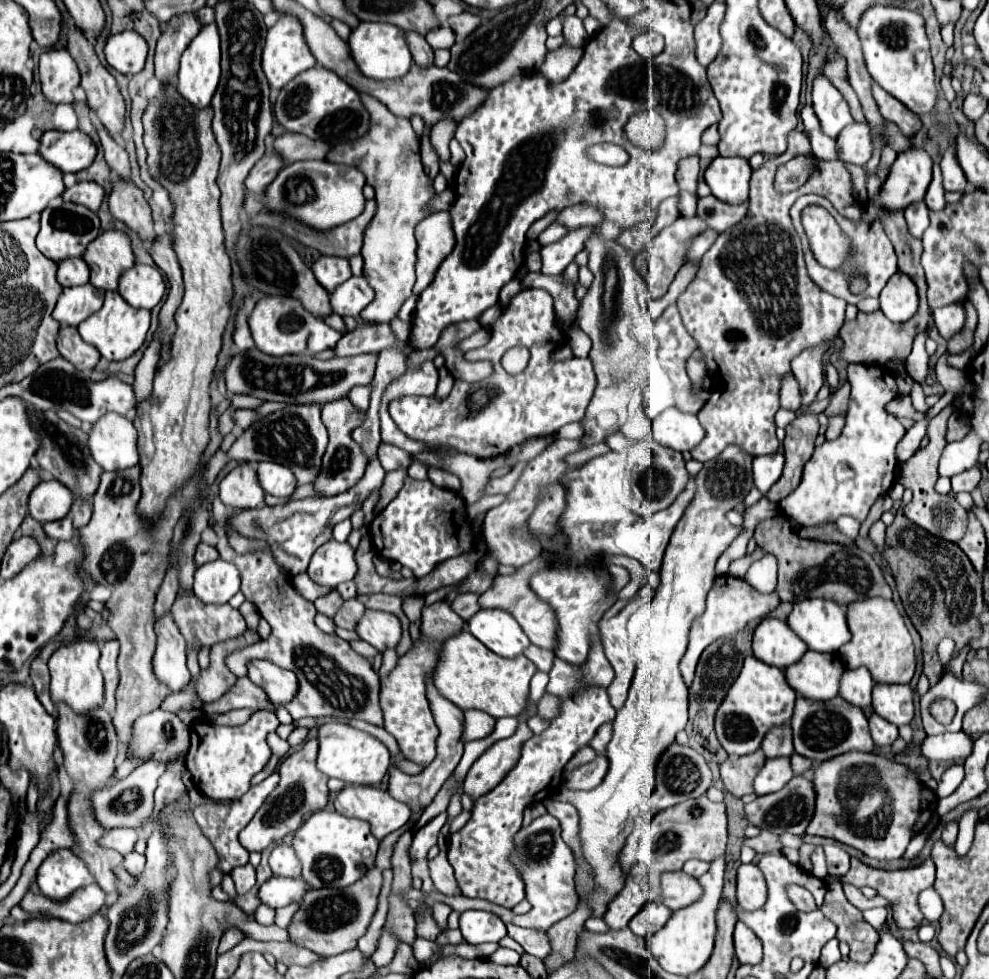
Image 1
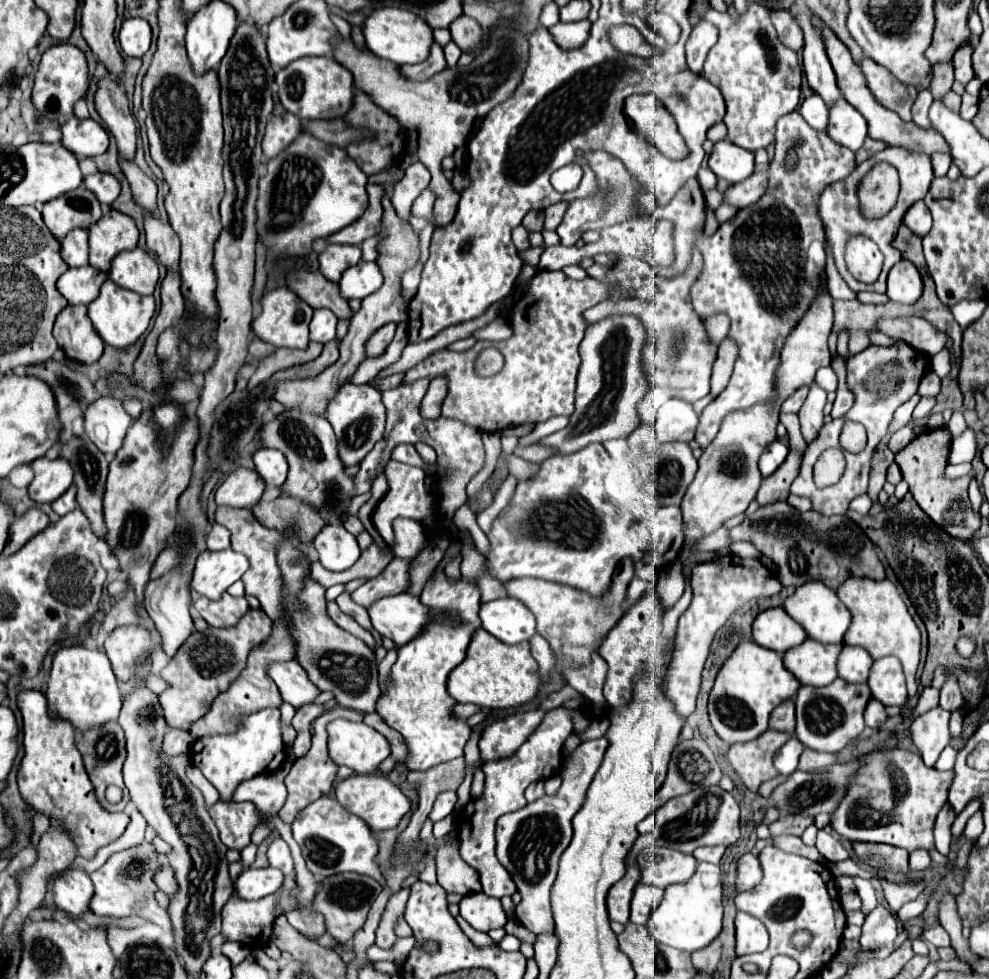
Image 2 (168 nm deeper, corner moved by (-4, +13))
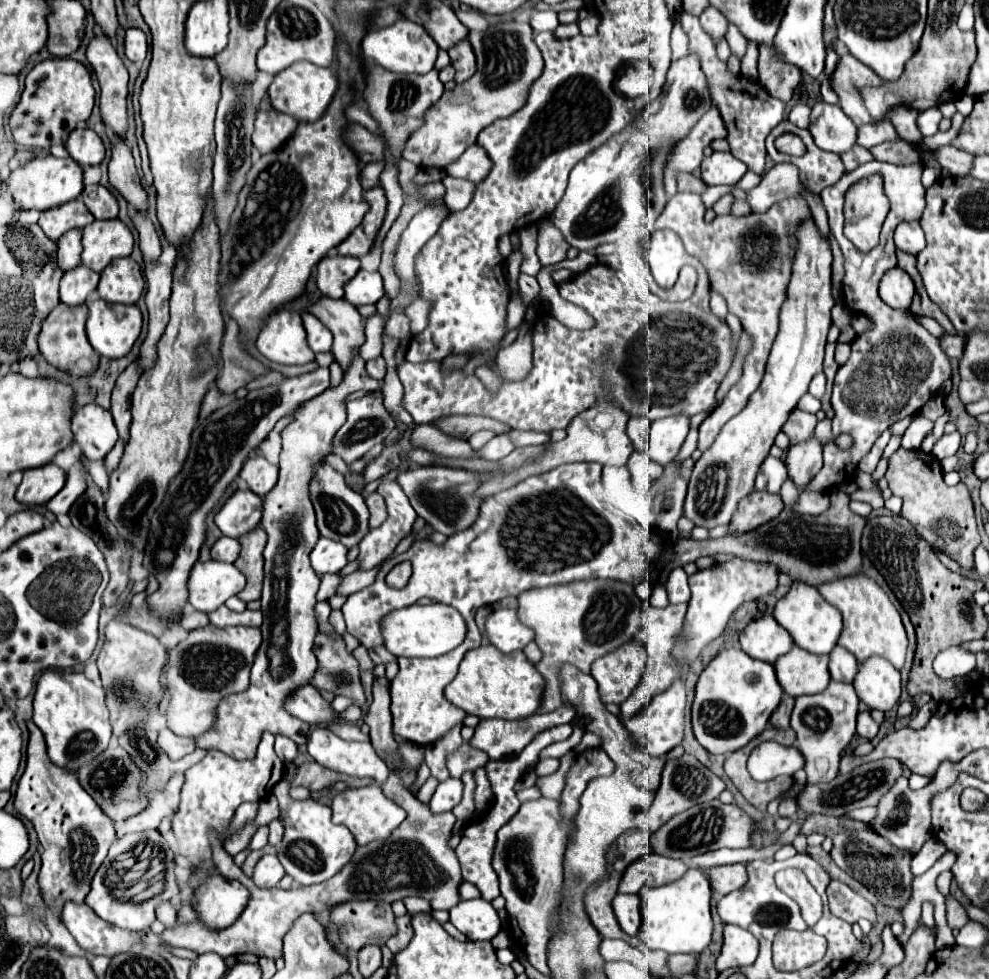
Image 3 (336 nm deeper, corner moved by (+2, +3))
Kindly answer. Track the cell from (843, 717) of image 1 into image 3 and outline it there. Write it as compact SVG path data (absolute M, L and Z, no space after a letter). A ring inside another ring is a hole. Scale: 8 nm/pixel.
M831 682L823 692L813 696L795 698L795 708L791 714L791 728L797 734L797 746L805 756L805 772L807 784L823 784L831 782L839 770L839 758L849 740L855 734L855 718L857 718L859 698L855 694L853 684Z

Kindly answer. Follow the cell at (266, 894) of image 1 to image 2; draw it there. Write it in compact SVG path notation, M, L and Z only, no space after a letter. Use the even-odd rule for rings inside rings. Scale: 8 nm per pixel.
M247 868L235 880L237 896L245 900L259 900L275 894L283 886L283 872L277 868Z

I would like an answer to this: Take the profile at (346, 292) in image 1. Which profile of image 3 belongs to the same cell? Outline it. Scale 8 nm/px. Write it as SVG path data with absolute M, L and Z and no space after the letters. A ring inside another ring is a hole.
M359 270L347 284L345 284L345 300L361 306L361 304L377 304L383 298L383 280L379 272Z

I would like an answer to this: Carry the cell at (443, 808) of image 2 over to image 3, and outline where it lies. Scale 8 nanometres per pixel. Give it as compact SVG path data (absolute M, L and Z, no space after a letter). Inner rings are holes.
M447 778L447 780L439 782L439 786L435 788L435 794L429 802L431 812L439 814L439 812L453 810L453 806L457 806L461 800L461 792L463 792L463 782L459 778Z

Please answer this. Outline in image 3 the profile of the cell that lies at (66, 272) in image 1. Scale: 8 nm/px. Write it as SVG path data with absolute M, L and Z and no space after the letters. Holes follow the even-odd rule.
M73 228L69 232L65 232L59 240L57 240L57 258L59 258L59 266L63 272L77 268L81 264L81 230Z

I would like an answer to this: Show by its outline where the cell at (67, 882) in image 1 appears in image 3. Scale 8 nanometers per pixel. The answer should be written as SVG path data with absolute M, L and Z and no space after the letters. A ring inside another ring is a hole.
M67 902L61 920L67 926L67 930L73 934L77 944L89 954L103 954L113 958L141 944L137 932L115 928L113 924L101 920L95 912L91 912L87 904Z

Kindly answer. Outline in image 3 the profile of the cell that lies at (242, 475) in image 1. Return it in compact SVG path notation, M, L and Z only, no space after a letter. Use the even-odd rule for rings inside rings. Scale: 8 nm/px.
M237 490L217 512L215 522L225 536L239 538L257 528L261 522L263 502L249 490Z

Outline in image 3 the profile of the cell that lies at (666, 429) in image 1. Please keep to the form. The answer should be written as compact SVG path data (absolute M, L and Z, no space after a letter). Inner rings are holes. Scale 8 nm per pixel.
M671 416L661 418L651 424L651 438L649 438L649 458L655 464L669 464L679 454L685 436L689 432L689 418L687 416Z

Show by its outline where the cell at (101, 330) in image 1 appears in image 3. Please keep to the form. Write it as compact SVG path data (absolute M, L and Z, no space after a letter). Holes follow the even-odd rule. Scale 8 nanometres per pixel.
M99 298L87 302L87 336L95 352L107 358L123 358L141 334L143 316L137 306L107 304Z

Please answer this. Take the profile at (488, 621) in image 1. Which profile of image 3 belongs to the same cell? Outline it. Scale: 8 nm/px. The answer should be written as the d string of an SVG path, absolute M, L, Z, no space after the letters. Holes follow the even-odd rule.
M511 608L493 610L487 616L485 630L487 630L487 640L505 654L523 650L535 638L535 632L527 628L519 620L517 610L511 610Z

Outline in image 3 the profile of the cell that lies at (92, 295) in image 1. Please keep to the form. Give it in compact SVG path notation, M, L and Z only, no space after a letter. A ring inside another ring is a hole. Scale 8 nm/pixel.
M79 264L61 278L61 302L67 306L83 304L97 288L99 274L91 272L87 266Z

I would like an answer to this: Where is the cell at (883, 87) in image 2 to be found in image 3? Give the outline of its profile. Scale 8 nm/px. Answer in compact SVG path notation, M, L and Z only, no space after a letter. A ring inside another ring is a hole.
M843 52L835 72L831 74L831 88L839 96L839 106L855 124L873 124L871 116L863 108L863 100L857 92L861 86L877 86L883 80L863 62L849 52Z

